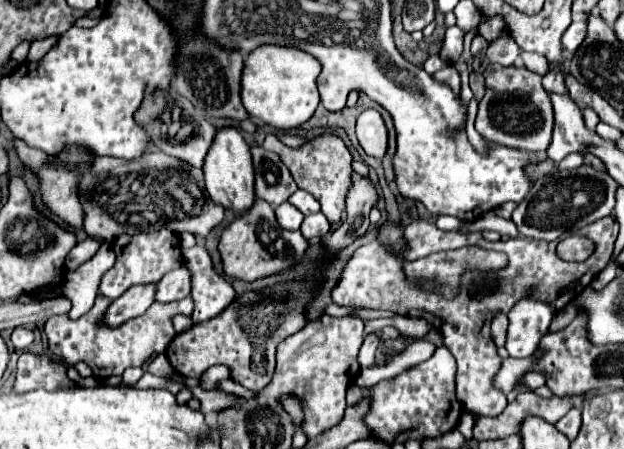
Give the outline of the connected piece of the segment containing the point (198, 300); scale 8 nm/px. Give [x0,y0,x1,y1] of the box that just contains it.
[184,243,238,321]

